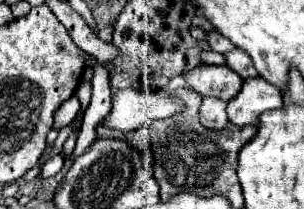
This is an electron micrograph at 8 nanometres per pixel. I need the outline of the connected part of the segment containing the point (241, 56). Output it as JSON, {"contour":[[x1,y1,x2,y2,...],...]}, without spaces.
{"contour":[[234,49,234,51,228,51,224,53,224,59,226,59,226,65,238,73,242,79,246,77,256,77,258,71,254,69,252,61,250,61,250,55,246,51,240,51,240,49]]}

